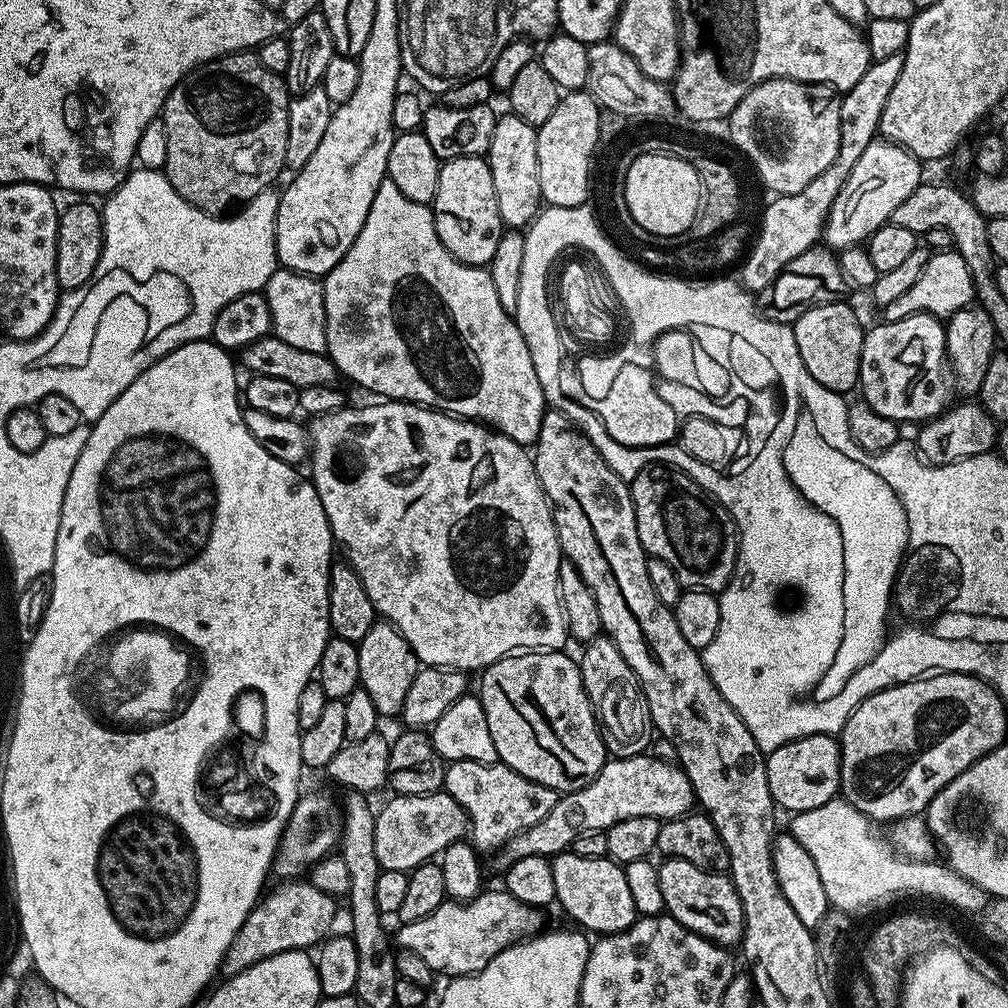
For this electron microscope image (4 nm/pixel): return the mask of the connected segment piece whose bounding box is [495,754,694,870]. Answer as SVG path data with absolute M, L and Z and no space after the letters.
M651 754L630 758L608 758L605 759L602 770L598 770L598 778L594 778L594 782L582 786L582 790L563 793L554 802L554 810L550 810L550 814L546 814L546 818L542 818L538 826L532 826L524 832L519 832L514 838L510 838L510 842L499 849L495 857L496 864L500 870L507 870L514 862L518 862L518 858L531 856L551 858L560 852L569 851L574 838L578 838L578 834L587 834L589 830L607 832L610 826L618 822L626 822L626 818L654 818L661 822L673 820L679 816L688 815L693 808L694 797L688 776L684 773L684 769L675 763L659 760L657 756Z

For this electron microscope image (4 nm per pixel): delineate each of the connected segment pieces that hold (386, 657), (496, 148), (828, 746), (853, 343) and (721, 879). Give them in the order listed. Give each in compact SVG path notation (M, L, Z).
M376 622L358 644L360 687L366 690L366 694L370 694L370 702L374 702L374 710L378 710L381 717L400 716L406 702L406 693L410 691L410 685L421 667L414 650L410 650L406 638L402 638L402 634L393 624Z
M511 114L501 115L494 126L486 159L490 166L490 174L494 174L494 194L498 194L498 214L509 229L527 229L542 208L536 129L522 122L522 118Z
M823 732L803 736L794 742L778 746L773 752L767 753L766 778L772 803L777 809L785 808L788 812L812 812L815 808L823 809L831 805L837 799L840 790L839 739L835 735Z
M848 302L834 304L819 304L803 312L796 319L792 329L794 338L798 342L798 354L802 354L802 362L806 370L826 390L848 394L860 382L860 359L864 345L865 325L860 325L854 309Z
M665 859L658 867L658 886L662 886L662 898L667 915L672 916L696 935L723 946L739 945L744 938L744 915L738 890L732 885L731 875L723 872L707 872L685 860Z

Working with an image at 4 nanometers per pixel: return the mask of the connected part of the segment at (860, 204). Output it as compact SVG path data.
M883 138L872 140L858 158L854 170L850 170L850 178L846 178L842 190L838 190L834 206L830 206L828 223L824 225L822 233L823 243L832 250L863 245L868 237L891 221L894 210L898 210L900 203L914 194L922 182L920 168L921 161L911 156L902 146Z

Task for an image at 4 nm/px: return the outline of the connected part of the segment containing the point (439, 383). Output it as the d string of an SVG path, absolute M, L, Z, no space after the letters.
M387 178L378 186L378 194L374 194L374 202L370 206L370 214L366 214L366 222L354 238L354 246L346 250L342 262L334 266L328 275L323 277L324 305L326 306L326 346L327 355L334 362L337 373L348 380L353 380L360 388L368 392L377 392L377 397L387 398L392 402L419 404L425 408L435 408L437 412L447 412L457 418L467 418L479 422L504 436L509 436L516 444L535 445L538 434L542 430L542 418L546 411L546 401L542 382L538 382L538 374L534 374L534 362L530 358L530 350L526 346L526 338L522 338L522 330L518 330L515 319L502 310L502 302L498 302L498 290L494 290L494 282L490 278L487 267L458 262L442 246L438 238L438 230L434 226L432 209L429 205L410 202L398 186Z

